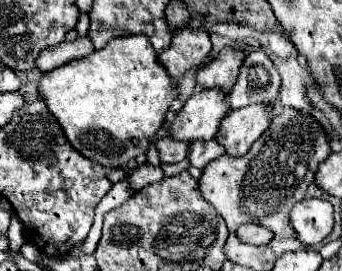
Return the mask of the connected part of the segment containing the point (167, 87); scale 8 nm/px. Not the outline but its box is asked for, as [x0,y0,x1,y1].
[39,35,179,169]

